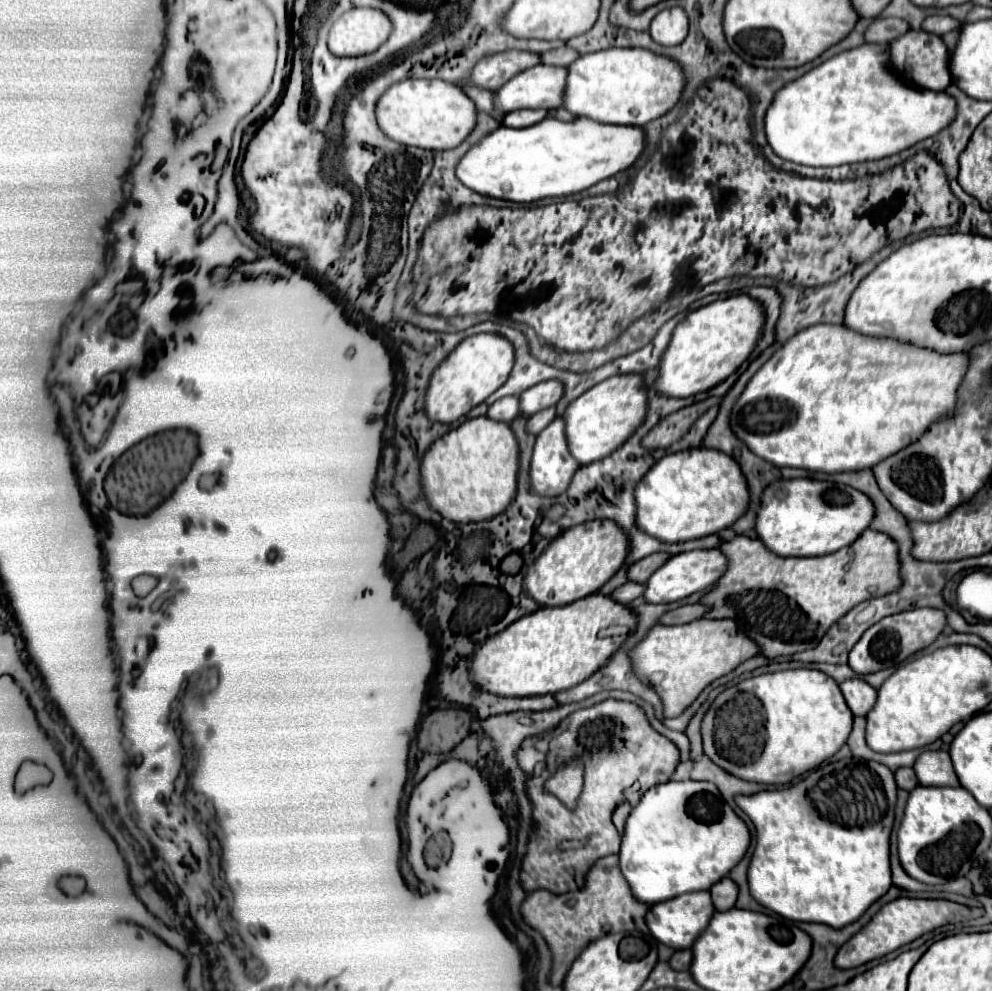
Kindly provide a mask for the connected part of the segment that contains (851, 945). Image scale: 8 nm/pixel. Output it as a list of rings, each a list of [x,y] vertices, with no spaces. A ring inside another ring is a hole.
[[[895,898],[887,902],[875,916],[873,920],[859,930],[847,944],[843,944],[835,956],[835,966],[837,968],[855,968],[865,962],[871,962],[875,958],[881,958],[903,944],[909,944],[911,940],[919,938],[925,932],[931,932],[939,926],[951,924],[953,922],[953,912],[957,922],[969,918],[969,908],[963,904],[955,904],[949,900],[921,900],[921,898]]]

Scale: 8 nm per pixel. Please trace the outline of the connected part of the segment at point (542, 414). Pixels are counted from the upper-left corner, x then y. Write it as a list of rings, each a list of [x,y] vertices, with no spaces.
[[[551,406],[551,408],[547,408],[547,410],[539,410],[537,414],[533,414],[531,418],[529,418],[529,422],[527,422],[527,430],[531,432],[531,434],[539,434],[553,418],[557,416],[557,412],[555,412],[555,406]]]

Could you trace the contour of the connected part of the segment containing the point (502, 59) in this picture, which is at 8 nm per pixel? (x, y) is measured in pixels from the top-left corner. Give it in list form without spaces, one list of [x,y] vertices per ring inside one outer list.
[[[509,50],[503,54],[493,54],[477,62],[475,70],[471,72],[471,82],[479,88],[487,90],[499,90],[503,84],[507,84],[513,76],[517,76],[521,70],[527,70],[529,66],[537,66],[541,62],[539,54],[533,52],[521,52],[521,50]]]

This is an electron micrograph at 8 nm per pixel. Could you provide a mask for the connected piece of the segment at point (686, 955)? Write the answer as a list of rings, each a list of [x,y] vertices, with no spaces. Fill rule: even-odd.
[[[677,950],[669,960],[673,970],[689,970],[691,966],[691,950]]]

